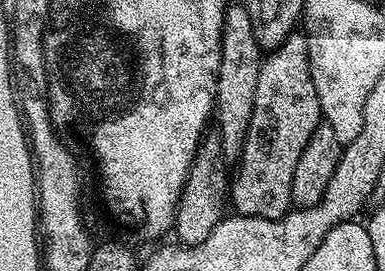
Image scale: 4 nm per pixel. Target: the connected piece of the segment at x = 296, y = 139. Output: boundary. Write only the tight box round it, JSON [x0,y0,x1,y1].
[230,34,322,219]

